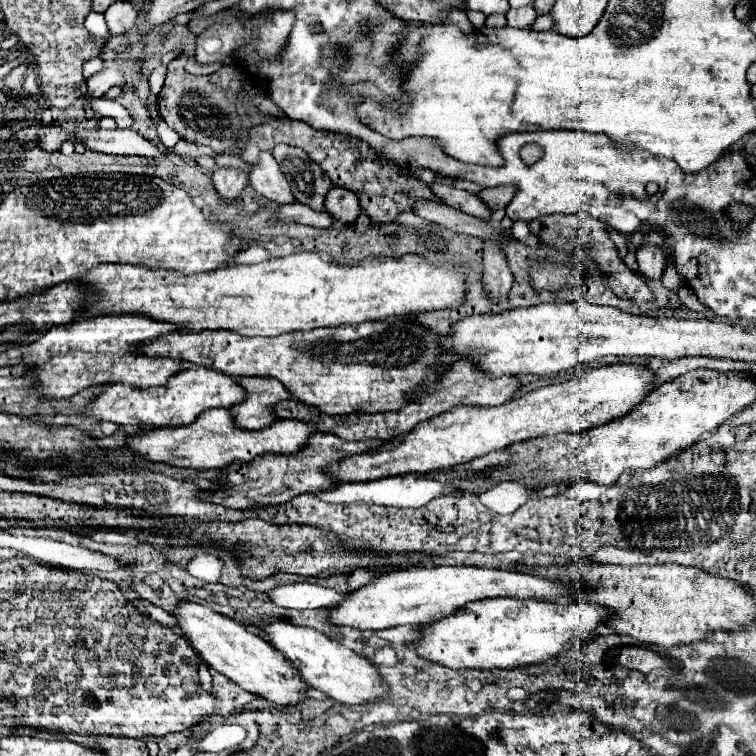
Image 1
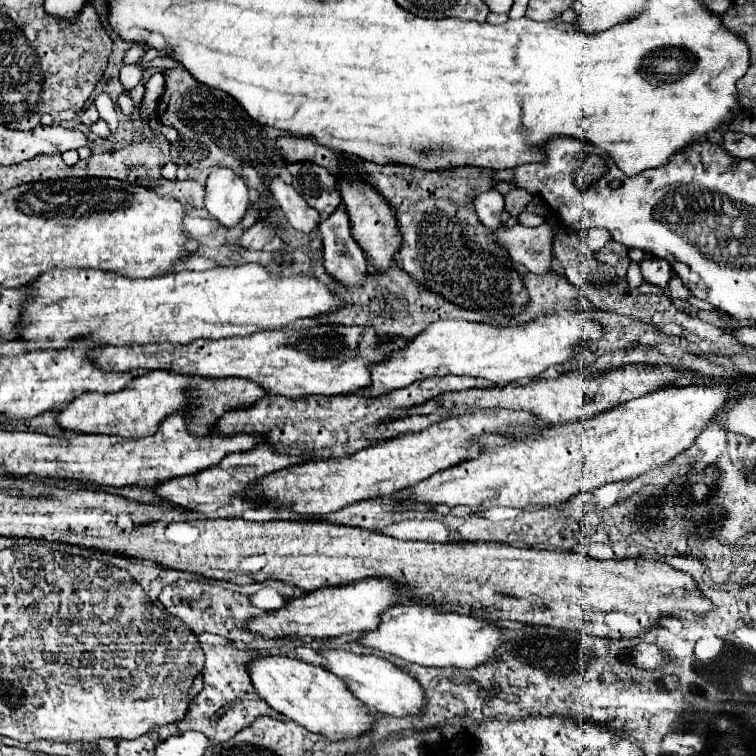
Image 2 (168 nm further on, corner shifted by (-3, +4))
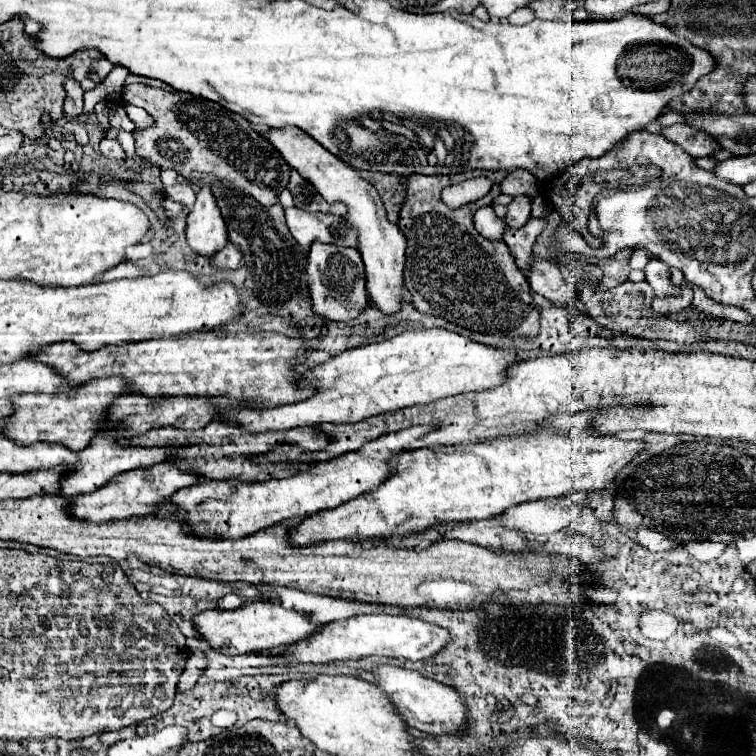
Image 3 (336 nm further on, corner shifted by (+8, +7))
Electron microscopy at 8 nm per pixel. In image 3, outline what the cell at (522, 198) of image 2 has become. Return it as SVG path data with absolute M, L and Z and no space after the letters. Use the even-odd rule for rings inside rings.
M520 195L520 197L514 197L512 203L506 207L506 217L504 221L510 225L510 227L522 227L528 219L530 219L530 199Z

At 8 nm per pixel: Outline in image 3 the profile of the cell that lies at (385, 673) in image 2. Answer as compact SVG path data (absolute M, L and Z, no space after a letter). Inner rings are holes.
M374 665L370 669L370 675L374 677L374 685L384 691L386 699L392 703L392 707L406 721L408 727L414 727L428 735L456 733L464 729L464 703L460 701L460 695L448 685L442 685L434 679L426 679L416 671L408 671L396 665Z

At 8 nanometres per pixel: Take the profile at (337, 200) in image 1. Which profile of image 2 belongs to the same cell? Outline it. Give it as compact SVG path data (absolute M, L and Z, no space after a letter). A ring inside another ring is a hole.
M341 206L319 224L325 272L345 288L357 288L367 276L367 258L351 236L351 224Z

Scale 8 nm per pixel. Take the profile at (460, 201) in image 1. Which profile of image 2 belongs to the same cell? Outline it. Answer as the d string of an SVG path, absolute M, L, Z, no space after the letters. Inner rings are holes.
M493 190L493 192L485 192L485 194L479 194L475 198L475 210L477 210L477 216L479 216L479 222L483 226L487 226L489 230L495 230L495 228L501 228L501 212L503 212L503 196Z

